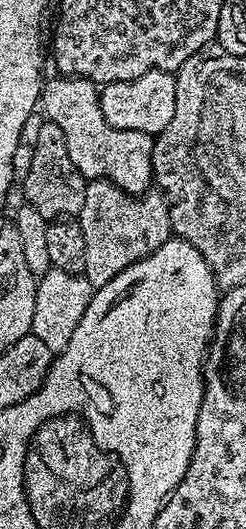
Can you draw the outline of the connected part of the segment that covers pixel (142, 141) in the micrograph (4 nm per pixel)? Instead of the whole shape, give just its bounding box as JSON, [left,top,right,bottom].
[41,75,154,197]

